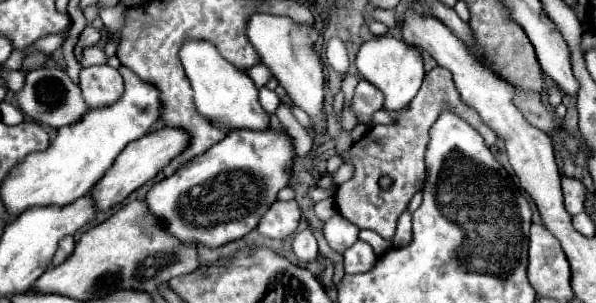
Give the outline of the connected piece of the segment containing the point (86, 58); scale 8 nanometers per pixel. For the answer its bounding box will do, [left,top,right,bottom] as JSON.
[79,46,107,68]

